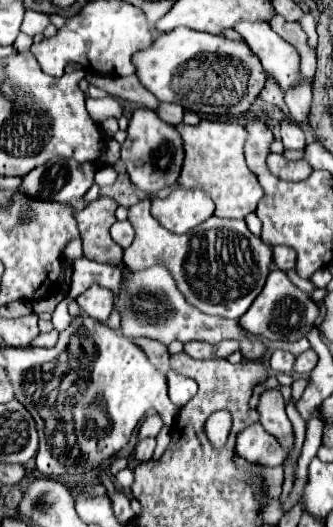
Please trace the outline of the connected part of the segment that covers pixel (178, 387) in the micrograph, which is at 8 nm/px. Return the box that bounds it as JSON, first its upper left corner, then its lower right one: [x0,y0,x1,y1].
[167,370,197,408]

